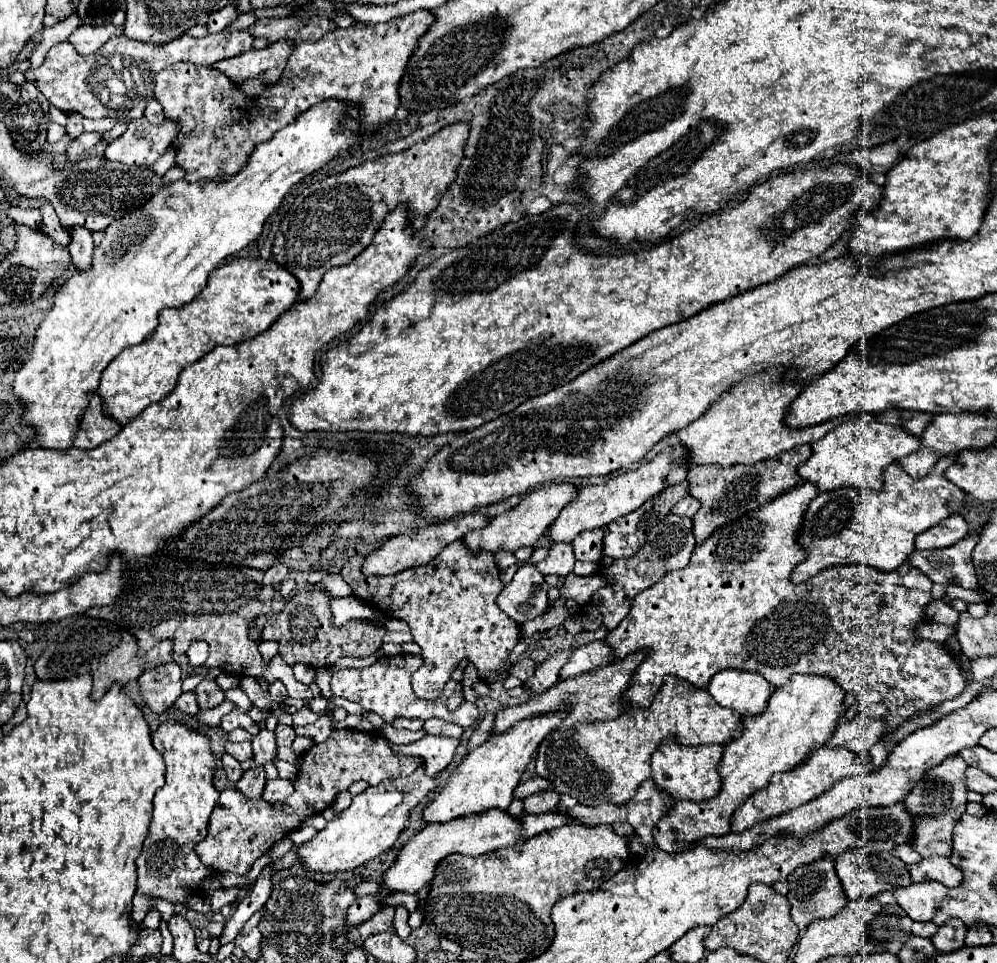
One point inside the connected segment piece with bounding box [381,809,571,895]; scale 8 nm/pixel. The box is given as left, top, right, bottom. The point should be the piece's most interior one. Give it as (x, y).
(478, 834)

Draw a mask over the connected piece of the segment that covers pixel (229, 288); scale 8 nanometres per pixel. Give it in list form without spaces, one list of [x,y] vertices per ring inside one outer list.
[[[233,259],[211,271],[207,287],[191,303],[179,309],[163,309],[155,331],[141,345],[123,349],[123,353],[107,365],[101,373],[99,393],[93,391],[89,395],[89,405],[79,421],[73,445],[79,449],[93,449],[115,437],[121,425],[129,423],[131,417],[139,415],[147,405],[167,397],[187,365],[199,361],[217,345],[235,345],[269,329],[281,313],[297,303],[299,289],[297,277],[271,259]]]

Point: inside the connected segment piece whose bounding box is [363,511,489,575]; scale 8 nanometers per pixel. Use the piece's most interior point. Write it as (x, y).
(417, 548)

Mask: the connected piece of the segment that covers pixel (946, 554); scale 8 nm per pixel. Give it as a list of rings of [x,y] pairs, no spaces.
[[[973,533],[959,543],[935,549],[935,551],[921,551],[915,549],[907,563],[923,571],[933,583],[955,583],[965,589],[977,589],[977,573],[973,567],[971,551],[979,539],[979,533]]]

